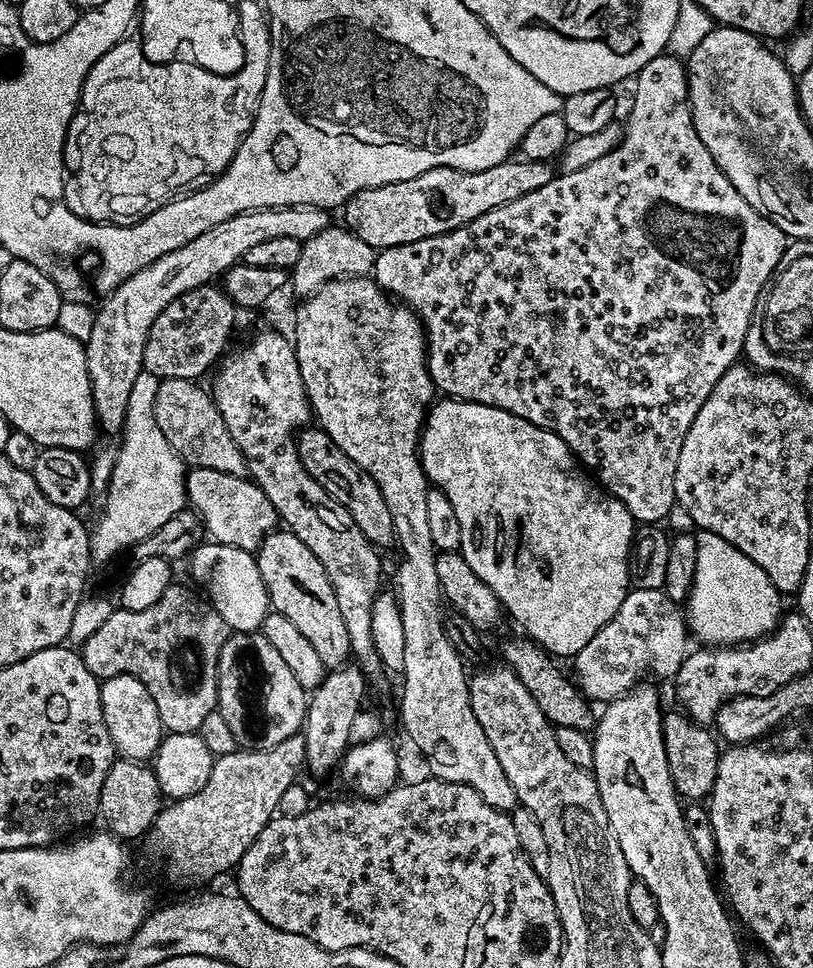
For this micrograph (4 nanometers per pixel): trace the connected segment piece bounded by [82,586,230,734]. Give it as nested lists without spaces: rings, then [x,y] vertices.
[[[173,586],[166,590],[166,594],[162,594],[162,598],[158,598],[158,602],[154,602],[154,606],[146,610],[131,612],[117,607],[110,618],[106,618],[106,622],[102,622],[102,626],[98,626],[98,630],[94,630],[94,634],[90,634],[90,638],[86,638],[82,645],[86,670],[90,670],[90,674],[94,674],[97,680],[103,682],[115,676],[130,674],[138,678],[146,690],[150,690],[150,698],[154,698],[154,706],[158,706],[160,721],[169,733],[199,733],[202,718],[218,708],[216,662],[220,647],[228,641],[230,629],[207,599],[197,596],[188,588]]]

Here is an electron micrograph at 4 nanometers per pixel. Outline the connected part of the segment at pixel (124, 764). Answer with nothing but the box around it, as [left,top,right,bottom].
[99,758,162,842]

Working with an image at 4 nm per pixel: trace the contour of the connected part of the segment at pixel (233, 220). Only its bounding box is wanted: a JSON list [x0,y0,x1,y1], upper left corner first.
[84,204,330,437]

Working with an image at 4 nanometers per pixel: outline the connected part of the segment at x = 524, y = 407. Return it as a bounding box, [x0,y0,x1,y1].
[374,54,786,526]

